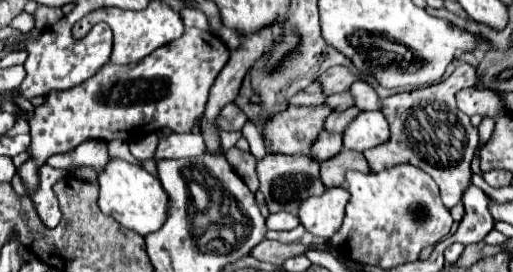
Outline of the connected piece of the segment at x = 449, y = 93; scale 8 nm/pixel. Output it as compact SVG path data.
M461 63L451 77L447 77L437 85L407 93L397 93L383 99L381 111L385 113L387 123L391 125L391 141L385 141L383 145L377 145L375 149L367 149L367 153L363 153L371 171L383 171L397 163L419 165L439 185L445 207L451 209L453 205L457 205L461 193L469 187L471 181L471 159L479 143L479 137L469 117L457 109L455 93L459 89L473 85L475 85L475 69L467 63Z

